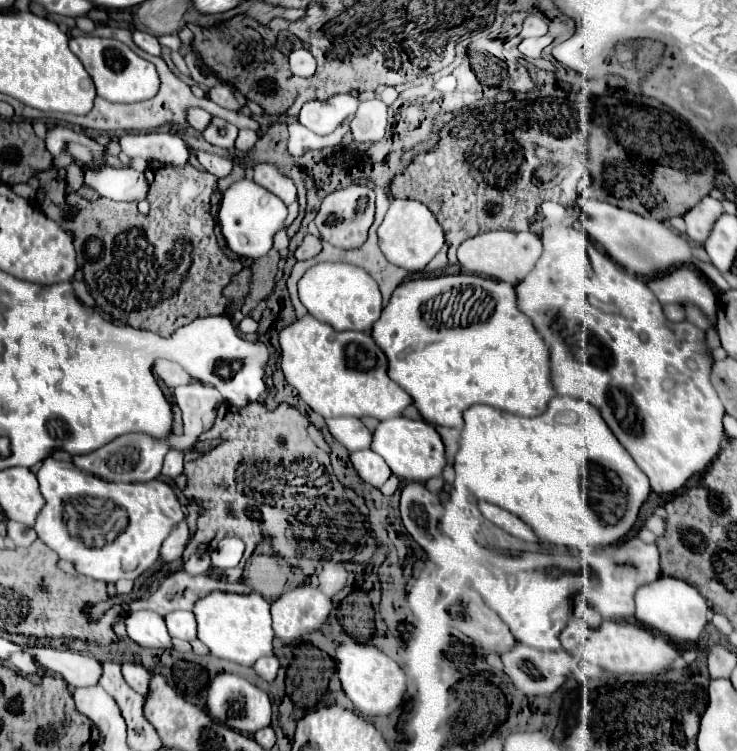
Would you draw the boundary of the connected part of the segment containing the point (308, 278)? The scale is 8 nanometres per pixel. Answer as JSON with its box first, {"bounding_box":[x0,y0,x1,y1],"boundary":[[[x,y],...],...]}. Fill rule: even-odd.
{"bounding_box":[299,263,383,331],"boundary":[[[319,263],[307,269],[299,281],[299,299],[315,319],[331,325],[335,331],[371,331],[383,307],[375,279],[349,263]]]}

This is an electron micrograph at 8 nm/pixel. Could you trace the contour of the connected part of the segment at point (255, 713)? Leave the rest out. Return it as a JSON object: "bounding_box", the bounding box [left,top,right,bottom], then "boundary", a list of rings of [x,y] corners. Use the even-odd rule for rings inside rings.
{"bounding_box":[207,673,271,735],"boundary":[[[219,673],[211,679],[207,687],[207,713],[211,719],[215,719],[221,725],[227,725],[229,729],[253,735],[255,731],[271,723],[271,701],[263,689],[255,687],[247,679],[235,673]]]}

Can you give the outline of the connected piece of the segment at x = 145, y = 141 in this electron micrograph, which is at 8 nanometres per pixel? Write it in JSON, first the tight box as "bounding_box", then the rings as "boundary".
{"bounding_box":[119,133,189,165],"boundary":[[[139,133],[139,135],[123,135],[119,139],[121,149],[130,158],[142,157],[148,162],[175,163],[185,165],[189,159],[187,143],[171,133]]]}

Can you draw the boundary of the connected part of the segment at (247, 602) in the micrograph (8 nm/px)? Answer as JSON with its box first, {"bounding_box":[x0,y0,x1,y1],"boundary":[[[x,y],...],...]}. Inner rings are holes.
{"bounding_box":[193,591,273,667],"boundary":[[[215,591],[193,605],[193,615],[197,621],[197,639],[209,647],[211,655],[247,667],[253,665],[259,657],[273,655],[269,603],[263,597],[259,597],[259,593],[237,595]]]}

